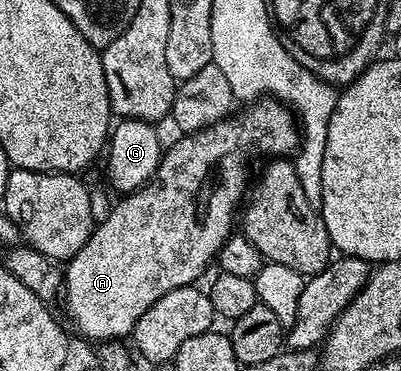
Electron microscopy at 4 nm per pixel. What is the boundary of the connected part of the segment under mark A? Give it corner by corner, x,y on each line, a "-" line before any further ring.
265,98
248,108
251,109
239,117
222,120
200,132
180,135
180,140
162,153
155,176
142,188
120,199
123,201
112,207
109,218
98,221
89,242
77,250
72,260
66,261
62,295
65,300
67,296
67,312
85,339
122,341
122,336
130,337
134,333
137,318
141,318
157,298
174,288
194,285
198,281
195,279
210,264
212,267
221,246
225,246
233,234
231,227
234,224
236,227
237,213
249,192
247,163
258,156
287,158
298,149
301,132
295,114
289,108

